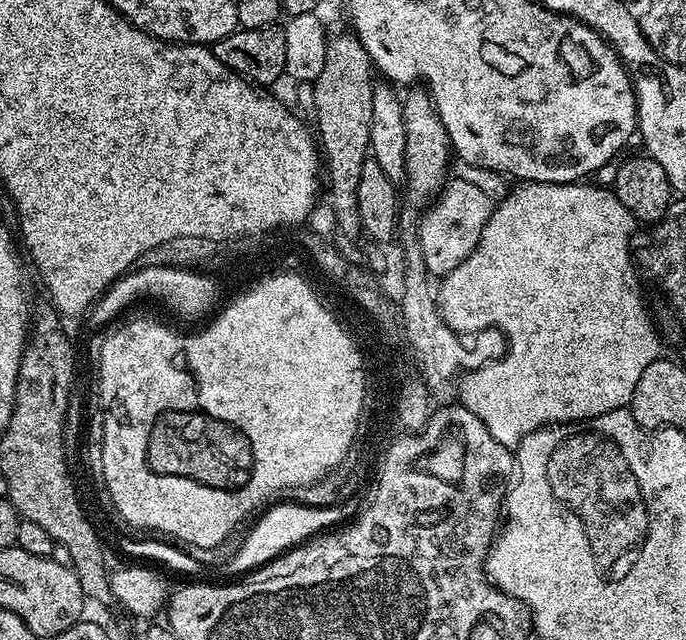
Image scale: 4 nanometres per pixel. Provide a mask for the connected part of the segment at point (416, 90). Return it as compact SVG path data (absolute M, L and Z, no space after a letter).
M420 86L413 87L409 92L412 93L408 97L405 95L402 100L406 124L406 170L403 187L408 188L409 206L423 209L449 179L448 159L453 159L454 153L431 96Z

